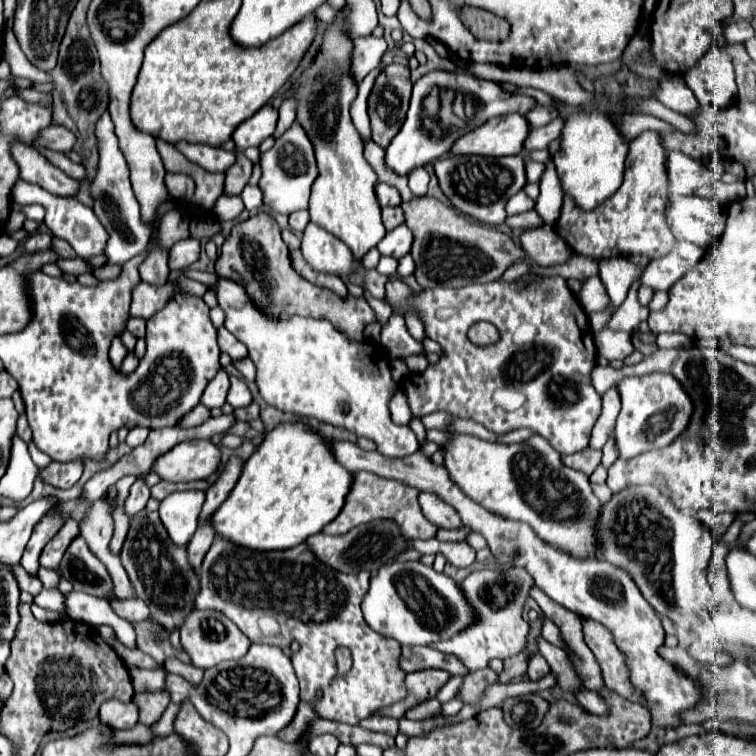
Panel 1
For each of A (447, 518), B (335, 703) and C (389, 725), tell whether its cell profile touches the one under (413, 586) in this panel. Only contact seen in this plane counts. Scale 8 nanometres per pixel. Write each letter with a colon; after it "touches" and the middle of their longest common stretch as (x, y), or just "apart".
A: apart
B: touches (368, 623)
C: apart

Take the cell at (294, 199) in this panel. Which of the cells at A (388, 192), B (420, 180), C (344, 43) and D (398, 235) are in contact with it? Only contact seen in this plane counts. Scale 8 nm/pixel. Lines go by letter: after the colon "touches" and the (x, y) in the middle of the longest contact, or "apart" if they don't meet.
A: apart
B: apart
C: touches (314, 156)
D: apart

